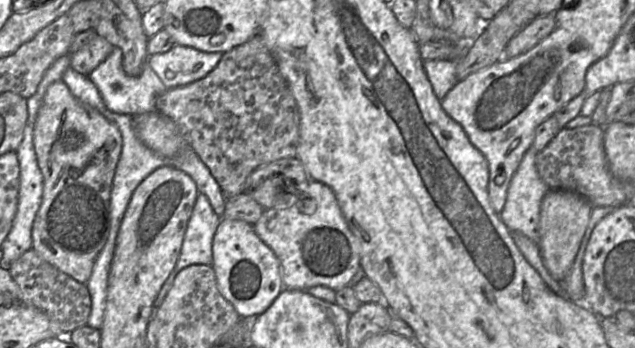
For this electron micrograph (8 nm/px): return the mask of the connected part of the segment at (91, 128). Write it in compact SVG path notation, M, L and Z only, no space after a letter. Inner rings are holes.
M61 79L47 89L34 124L34 148L43 175L43 197L32 228L32 248L47 262L86 284L110 231L110 194L122 149L118 127L77 99Z

